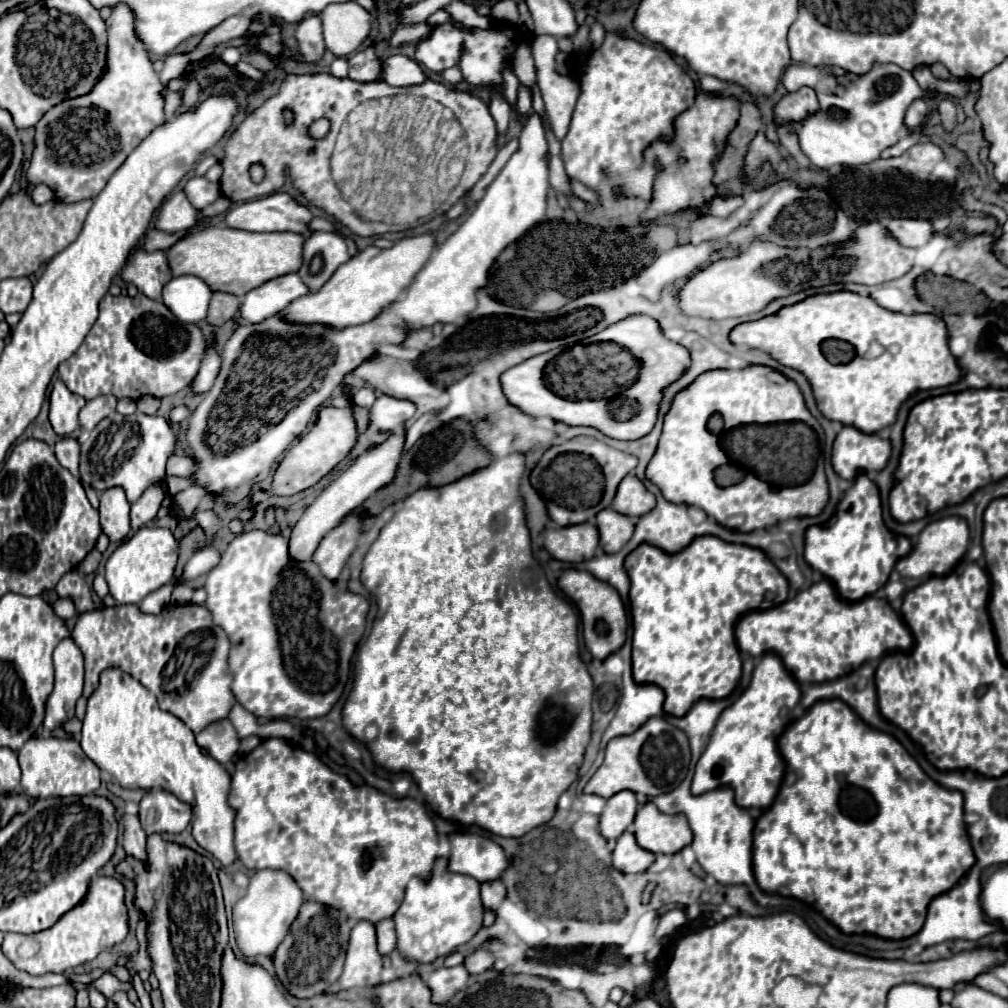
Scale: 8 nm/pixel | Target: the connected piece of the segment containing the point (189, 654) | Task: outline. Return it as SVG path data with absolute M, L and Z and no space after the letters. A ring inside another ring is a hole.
M114 605L86 611L78 615L72 639L84 651L84 697L98 687L100 671L106 667L120 667L150 689L160 709L176 715L192 733L200 733L210 723L224 719L236 703L230 691L230 641L224 631L212 623L210 611L202 605L168 605L158 615L142 613L138 605ZM182 641L186 641L182 667L164 673L168 659L174 657Z

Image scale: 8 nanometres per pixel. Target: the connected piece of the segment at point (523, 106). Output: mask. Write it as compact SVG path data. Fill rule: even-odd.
M520 85L516 113L530 113L530 111L532 111L532 97L530 97L530 91L528 91L526 87L522 87L522 85Z

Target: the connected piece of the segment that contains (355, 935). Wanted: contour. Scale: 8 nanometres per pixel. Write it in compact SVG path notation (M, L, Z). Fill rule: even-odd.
M360 921L352 929L348 955L338 985L342 989L374 987L380 983L380 971L382 955L376 945L376 927L368 921Z

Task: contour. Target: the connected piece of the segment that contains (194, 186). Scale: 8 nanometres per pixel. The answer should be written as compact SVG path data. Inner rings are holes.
M192 177L186 185L184 191L194 205L194 209L204 209L206 205L214 203L222 193L220 193L220 183L212 183L206 177Z

